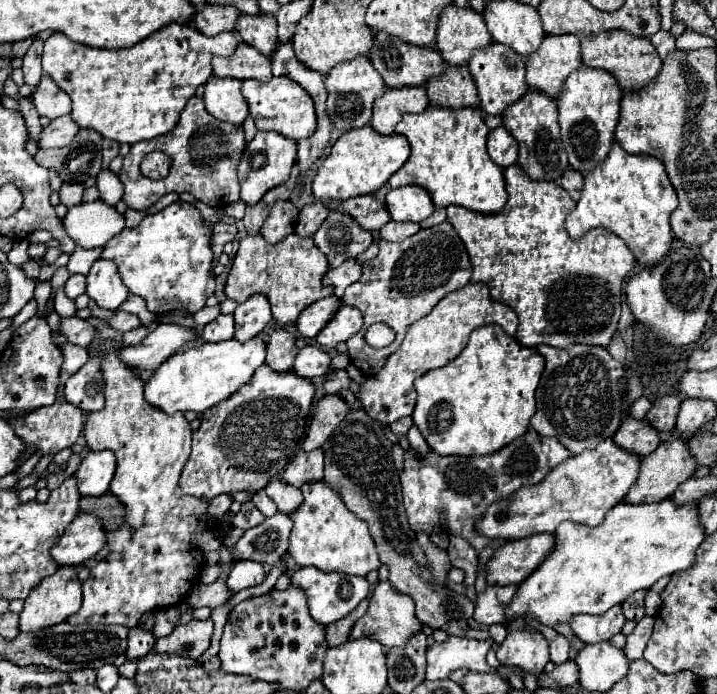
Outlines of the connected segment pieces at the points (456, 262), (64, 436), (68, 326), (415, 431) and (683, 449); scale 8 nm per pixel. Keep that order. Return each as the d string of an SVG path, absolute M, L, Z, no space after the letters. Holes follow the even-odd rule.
M443 221L441 225L429 229L419 229L415 235L399 243L381 239L379 255L363 263L363 277L359 279L359 283L349 285L341 299L343 303L357 307L363 313L365 321L363 329L355 333L355 337L349 337L347 341L353 365L365 377L379 373L379 369L383 369L383 365L387 363L389 355L397 351L397 347L401 345L407 325L425 317L447 293L465 287L469 283L469 277L471 277L471 263L465 245L449 221ZM373 323L385 323L395 331L397 337L389 347L377 349L367 345L365 331Z
M57 399L53 405L43 407L43 409L35 409L31 413L27 413L27 417L11 417L11 421L7 421L15 433L23 439L25 445L33 445L35 451L39 451L41 455L53 455L65 447L73 447L77 443L77 439L83 433L83 425L85 425L85 415L83 411L79 411L75 405L67 403L65 399Z
M75 315L61 319L59 333L65 335L69 339L69 343L79 345L79 347L89 347L93 343L93 339L95 339L93 327L85 319L79 319Z
M415 424L411 426L409 429L409 433L407 433L407 439L409 439L409 445L413 445L417 451L423 451L423 453L429 453L429 445L425 443L425 439L423 439L423 435L421 435L421 431L416 427Z
M683 437L663 441L651 455L647 455L641 461L641 471L639 471L637 483L625 495L623 501L627 501L627 503L655 503L665 497L671 497L671 493L683 481L687 481L695 473L695 469L697 469L697 465L695 465L695 461L691 461L691 453L687 453L687 441Z

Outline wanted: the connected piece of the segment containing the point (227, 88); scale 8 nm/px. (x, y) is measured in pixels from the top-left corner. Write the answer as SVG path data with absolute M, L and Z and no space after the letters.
M211 75L209 81L205 83L203 101L205 101L207 111L219 121L231 121L231 123L239 125L249 115L247 103L241 95L239 79Z

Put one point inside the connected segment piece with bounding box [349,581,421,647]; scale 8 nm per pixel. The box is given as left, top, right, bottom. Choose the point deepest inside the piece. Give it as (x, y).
(390, 619)

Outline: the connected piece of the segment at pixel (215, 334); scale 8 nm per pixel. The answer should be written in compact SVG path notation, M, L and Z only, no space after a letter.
M219 315L215 321L211 321L209 325L205 325L201 329L201 339L211 341L211 343L227 341L233 335L235 335L235 319L233 319L233 315Z

